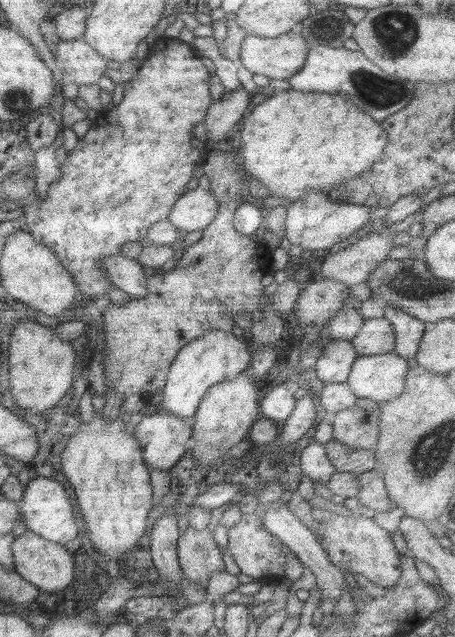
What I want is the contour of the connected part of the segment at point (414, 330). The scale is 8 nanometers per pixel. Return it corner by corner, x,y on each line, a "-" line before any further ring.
383,306
383,319
390,323
394,335
392,353
405,360
413,358
426,325
396,307

